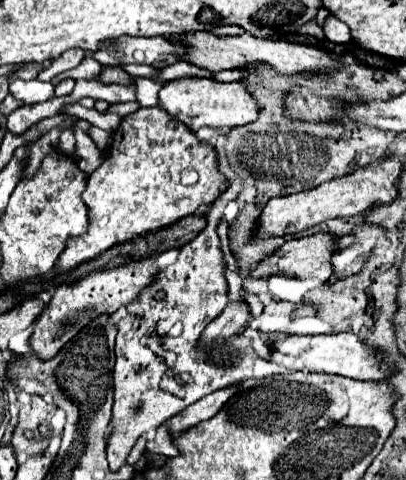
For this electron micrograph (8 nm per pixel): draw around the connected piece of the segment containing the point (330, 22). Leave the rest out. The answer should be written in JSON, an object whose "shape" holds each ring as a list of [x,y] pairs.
{"shape":[[[329,16],[325,20],[325,28],[323,30],[325,30],[325,36],[331,42],[335,42],[335,44],[347,44],[347,42],[351,42],[351,34],[349,34],[347,24],[343,24],[341,20],[337,20],[335,16]]]}

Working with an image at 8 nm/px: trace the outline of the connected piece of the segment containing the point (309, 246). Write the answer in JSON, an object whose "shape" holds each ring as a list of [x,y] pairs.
{"shape":[[[319,232],[313,236],[305,236],[305,238],[297,238],[297,240],[289,240],[283,244],[283,248],[279,248],[275,254],[267,256],[263,262],[259,262],[259,266],[251,272],[253,278],[267,278],[267,276],[275,276],[275,274],[285,274],[289,278],[319,278],[319,280],[329,280],[329,276],[333,274],[333,264],[331,264],[331,256],[339,250],[335,246],[339,238],[331,232]]]}

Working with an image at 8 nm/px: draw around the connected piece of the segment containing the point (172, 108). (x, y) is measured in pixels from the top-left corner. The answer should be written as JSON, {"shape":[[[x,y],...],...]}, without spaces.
{"shape":[[[181,78],[167,82],[159,92],[161,108],[167,110],[171,116],[181,120],[185,126],[197,130],[201,126],[213,126],[213,128],[233,128],[251,124],[257,120],[259,106],[255,98],[249,94],[249,90],[241,82],[217,82],[207,78]]]}

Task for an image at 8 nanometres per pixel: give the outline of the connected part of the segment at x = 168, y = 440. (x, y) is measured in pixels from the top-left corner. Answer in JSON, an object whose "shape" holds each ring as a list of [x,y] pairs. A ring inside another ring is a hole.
{"shape":[[[167,424],[157,426],[155,436],[151,436],[151,440],[147,442],[147,452],[163,454],[163,456],[167,456],[167,458],[175,458],[175,456],[179,456],[179,450],[177,450],[177,446],[173,444],[173,440],[175,440],[175,436],[167,430]]]}

